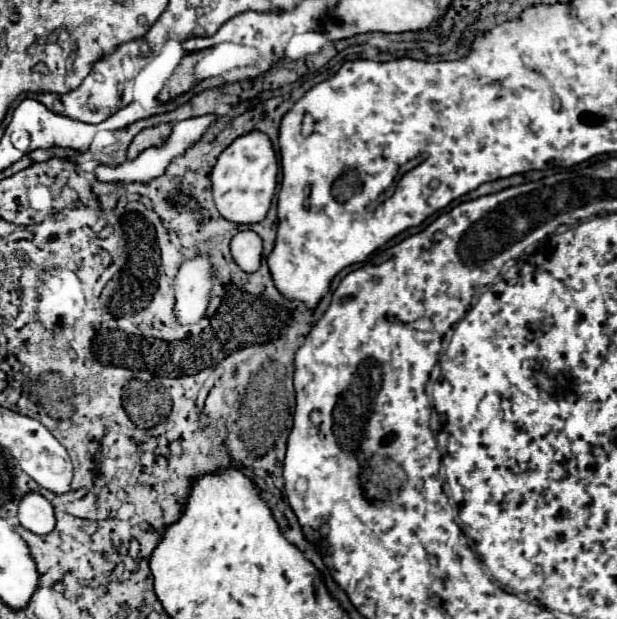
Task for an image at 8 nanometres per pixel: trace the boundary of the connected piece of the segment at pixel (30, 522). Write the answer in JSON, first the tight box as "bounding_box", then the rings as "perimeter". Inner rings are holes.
{"bounding_box":[17,492,55,534],"perimeter":[[[27,492],[21,496],[17,516],[21,520],[21,526],[35,534],[49,534],[55,528],[53,506],[39,492]]]}

